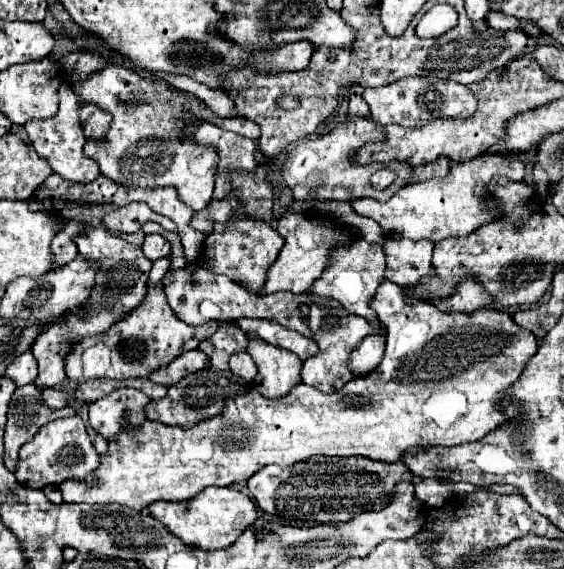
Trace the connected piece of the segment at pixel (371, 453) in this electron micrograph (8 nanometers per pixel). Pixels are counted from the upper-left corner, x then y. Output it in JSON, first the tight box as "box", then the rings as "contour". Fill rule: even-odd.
{"box":[62,279,538,511],"contour":[[[384,279],[384,283],[378,287],[378,293],[374,295],[374,301],[370,303],[376,313],[378,319],[382,321],[382,325],[386,327],[386,355],[382,359],[382,363],[378,365],[378,369],[374,369],[374,373],[366,375],[366,377],[356,377],[352,381],[348,381],[338,393],[322,393],[310,385],[296,385],[288,397],[282,399],[264,399],[260,393],[256,393],[256,389],[250,387],[250,393],[242,393],[242,397],[230,397],[230,401],[226,401],[226,413],[222,417],[214,417],[214,421],[204,421],[202,425],[196,425],[194,429],[178,429],[178,427],[170,427],[170,425],[160,425],[158,421],[146,421],[146,425],[142,425],[142,429],[138,429],[138,433],[134,433],[134,439],[130,437],[130,433],[120,433],[114,441],[108,441],[108,449],[110,455],[104,455],[100,459],[100,467],[96,469],[96,477],[98,477],[98,485],[90,487],[84,481],[64,481],[62,483],[62,499],[64,503],[118,503],[118,505],[126,505],[134,511],[142,511],[146,509],[150,503],[154,501],[186,501],[190,497],[194,497],[200,489],[208,487],[208,485],[218,485],[218,487],[228,487],[232,483],[244,483],[248,481],[258,469],[262,469],[264,465],[280,465],[280,467],[292,467],[298,461],[306,461],[312,455],[326,455],[326,457],[352,457],[352,455],[362,455],[362,457],[370,457],[376,461],[400,461],[404,457],[404,453],[408,449],[414,447],[432,447],[432,445],[444,445],[444,447],[452,447],[458,443],[470,443],[470,441],[478,441],[482,437],[486,437],[490,431],[494,431],[498,425],[504,425],[508,419],[506,415],[506,405],[508,405],[508,389],[518,381],[518,377],[522,375],[526,363],[530,357],[536,355],[538,351],[538,339],[534,337],[534,333],[530,333],[528,329],[520,327],[518,323],[514,323],[514,319],[504,313],[504,311],[492,311],[492,309],[476,309],[476,313],[446,313],[446,311],[438,311],[432,309],[430,303],[420,301],[410,297],[408,293],[404,293],[402,287],[394,285],[392,281]]]}

